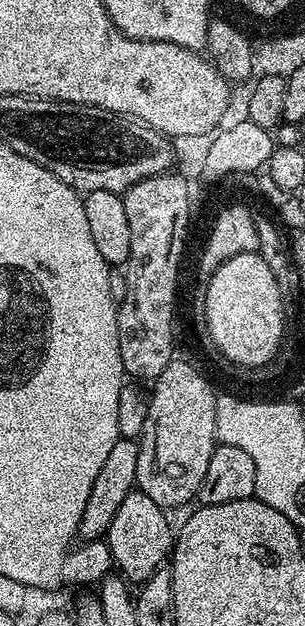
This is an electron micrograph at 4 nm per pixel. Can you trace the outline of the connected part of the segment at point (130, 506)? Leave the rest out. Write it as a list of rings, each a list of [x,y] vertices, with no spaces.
[[[137,490],[130,492],[128,498],[124,498],[124,503],[116,509],[112,526],[108,526],[104,539],[110,548],[113,567],[131,585],[141,586],[154,571],[167,563],[174,547],[176,532],[173,527],[170,529],[166,516],[164,509],[156,506],[148,494]]]

